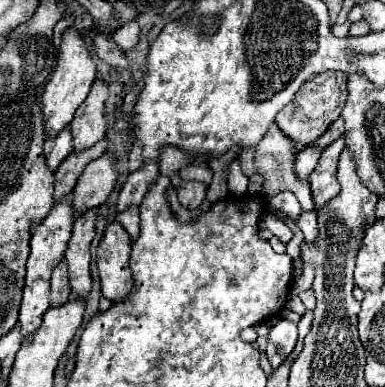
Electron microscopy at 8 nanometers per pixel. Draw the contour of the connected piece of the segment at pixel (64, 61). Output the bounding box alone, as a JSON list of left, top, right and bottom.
[42,31,96,139]

